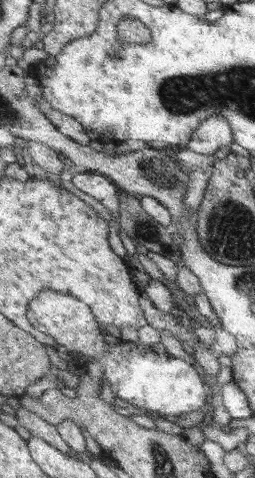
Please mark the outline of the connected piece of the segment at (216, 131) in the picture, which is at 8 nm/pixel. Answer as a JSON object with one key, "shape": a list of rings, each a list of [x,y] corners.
{"shape":[[[214,115],[202,122],[185,147],[198,154],[216,155],[222,146],[230,146],[234,141],[230,121],[222,115]]]}

